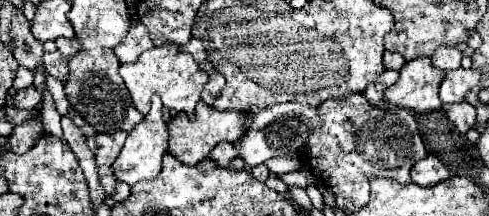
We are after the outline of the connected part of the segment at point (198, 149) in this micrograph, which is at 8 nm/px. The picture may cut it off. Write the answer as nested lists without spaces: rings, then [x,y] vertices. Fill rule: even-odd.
[[[198,102],[198,104],[196,104],[194,120],[190,120],[186,114],[176,114],[176,116],[170,120],[168,128],[170,128],[168,152],[170,152],[176,160],[180,160],[182,164],[186,164],[186,166],[194,166],[194,164],[198,164],[200,160],[204,160],[204,158],[210,154],[210,150],[212,150],[218,142],[222,142],[222,140],[226,140],[226,142],[236,142],[236,140],[240,140],[242,134],[244,134],[244,132],[242,132],[242,114],[232,112],[232,110],[220,112],[220,110],[216,110],[216,108],[212,108],[212,106],[204,104],[204,102]]]

